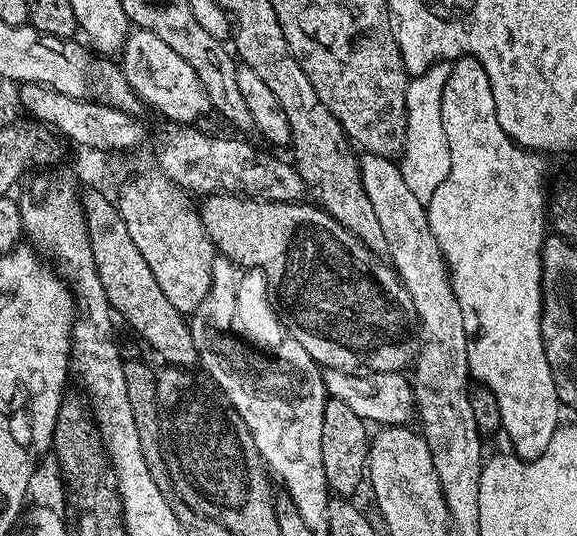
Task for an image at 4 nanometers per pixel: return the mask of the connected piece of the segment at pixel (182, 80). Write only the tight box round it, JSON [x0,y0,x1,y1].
[120,29,212,124]

